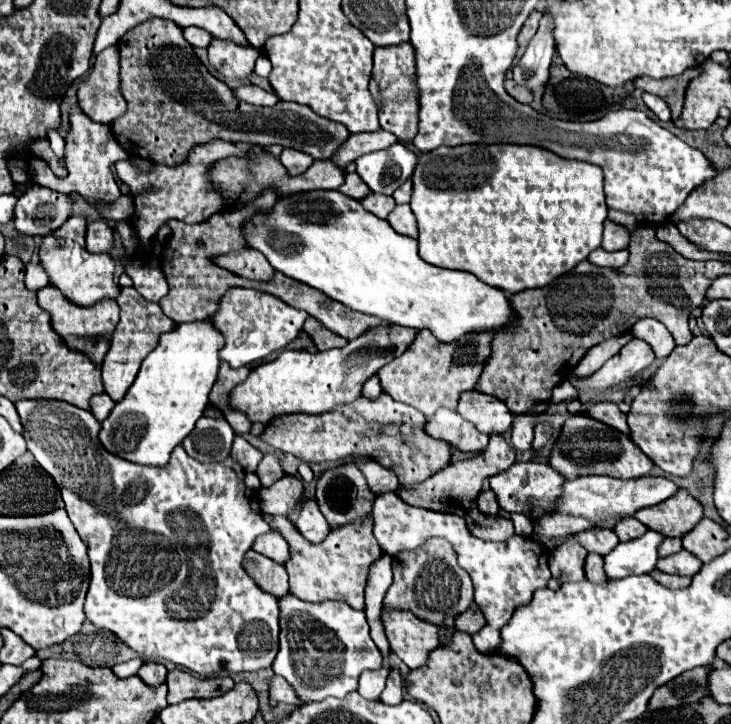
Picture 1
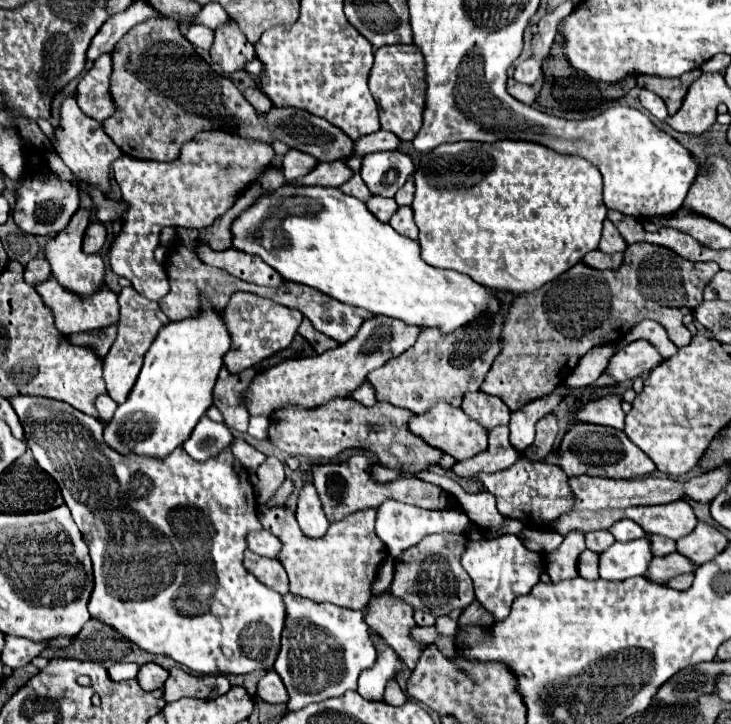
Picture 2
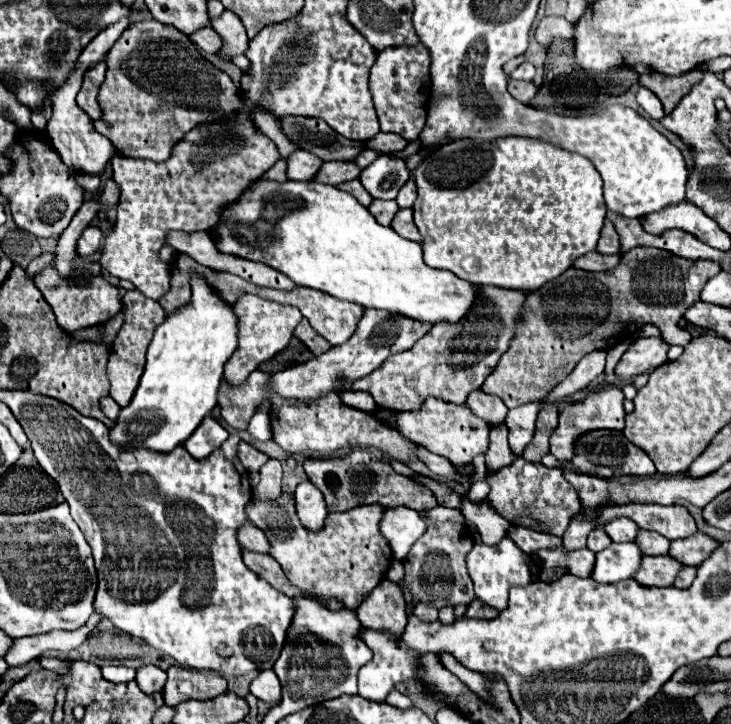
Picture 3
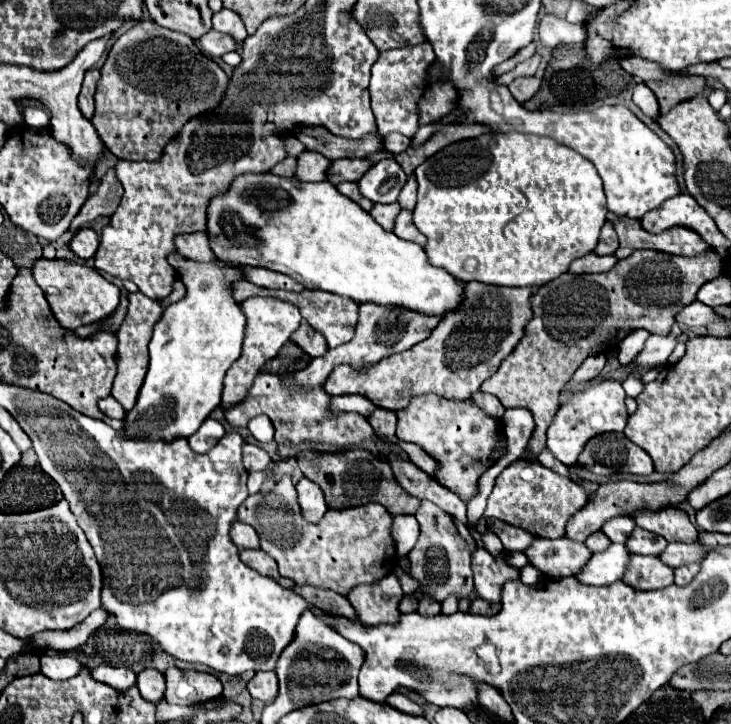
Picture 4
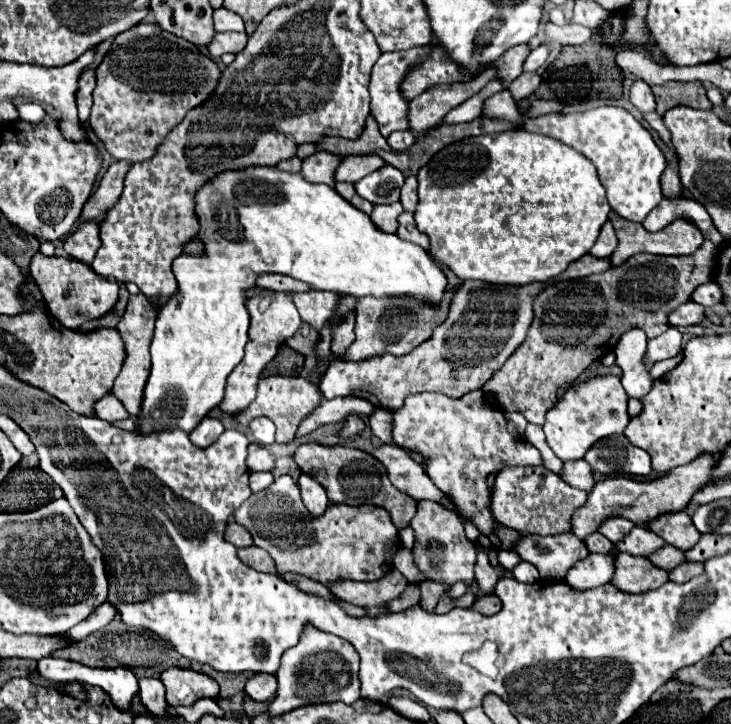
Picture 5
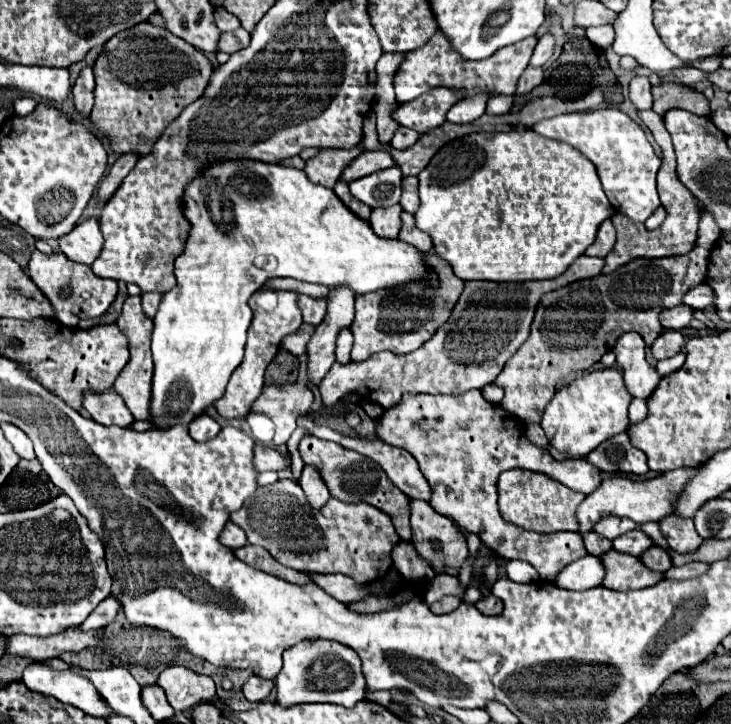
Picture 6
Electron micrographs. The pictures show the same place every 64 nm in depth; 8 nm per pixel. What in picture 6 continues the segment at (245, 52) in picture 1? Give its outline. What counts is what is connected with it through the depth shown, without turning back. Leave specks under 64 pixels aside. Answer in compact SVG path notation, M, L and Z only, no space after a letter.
M216 8L214 16L216 16L216 26L218 26L222 32L228 32L228 30L236 30L236 28L240 28L238 18L232 16L230 12L226 12L224 8Z

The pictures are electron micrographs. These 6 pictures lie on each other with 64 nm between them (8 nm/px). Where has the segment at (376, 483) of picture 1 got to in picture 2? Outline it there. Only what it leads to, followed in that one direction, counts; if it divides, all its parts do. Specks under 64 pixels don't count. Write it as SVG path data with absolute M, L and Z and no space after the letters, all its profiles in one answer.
M380 464L372 467L372 475L374 480L380 484L385 484L396 479L400 475L400 470L385 468Z

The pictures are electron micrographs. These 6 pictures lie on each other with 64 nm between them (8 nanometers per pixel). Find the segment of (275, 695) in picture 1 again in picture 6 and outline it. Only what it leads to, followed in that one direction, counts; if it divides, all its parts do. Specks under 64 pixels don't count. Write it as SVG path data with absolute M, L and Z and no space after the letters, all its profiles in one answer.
M252 676L244 682L242 686L242 692L246 696L246 700L250 702L264 702L270 694L270 690L274 688L274 682L272 680L264 680L264 678L258 678L258 676Z

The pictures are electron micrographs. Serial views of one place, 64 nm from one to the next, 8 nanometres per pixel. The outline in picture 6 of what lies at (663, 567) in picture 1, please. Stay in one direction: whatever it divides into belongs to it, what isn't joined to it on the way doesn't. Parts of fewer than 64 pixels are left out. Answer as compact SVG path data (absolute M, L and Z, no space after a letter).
M616 550L604 552L600 560L604 560L604 584L602 586L610 590L620 590L620 592L640 590L640 588L654 586L656 582L664 578L664 574L646 568L636 556L622 554Z

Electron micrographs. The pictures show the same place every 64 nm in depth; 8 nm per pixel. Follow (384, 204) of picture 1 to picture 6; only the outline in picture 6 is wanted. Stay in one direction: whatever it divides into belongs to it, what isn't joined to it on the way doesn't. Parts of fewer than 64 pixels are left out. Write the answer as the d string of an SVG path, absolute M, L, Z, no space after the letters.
M400 204L390 206L390 208L376 208L376 210L372 210L372 216L368 222L370 222L376 236L394 240L394 238L398 238L400 224L402 224L400 214L402 214Z

